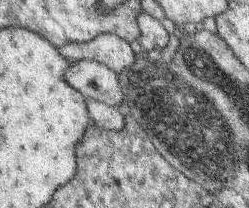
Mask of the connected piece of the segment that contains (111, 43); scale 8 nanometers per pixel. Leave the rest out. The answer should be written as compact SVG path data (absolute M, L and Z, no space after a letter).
M109 33L97 35L89 42L69 43L58 48L59 54L73 64L82 60L95 61L108 66L117 74L131 66L133 54L123 39Z

